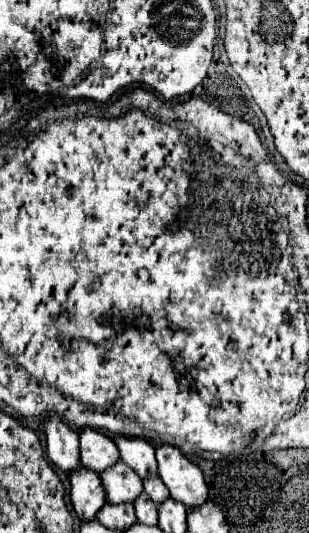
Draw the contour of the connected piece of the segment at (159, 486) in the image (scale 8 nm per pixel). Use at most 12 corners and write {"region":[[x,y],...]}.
{"region":[[145,477],[145,493],[155,505],[171,495],[159,477]]}

